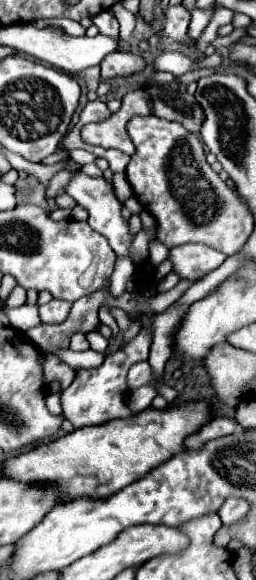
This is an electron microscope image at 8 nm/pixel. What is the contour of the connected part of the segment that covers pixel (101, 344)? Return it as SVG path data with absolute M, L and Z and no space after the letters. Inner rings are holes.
M97 330L88 332L86 334L86 338L93 350L101 353L104 353L106 351L106 346L108 346L108 340L103 338L103 336L101 336L99 332L97 332Z

